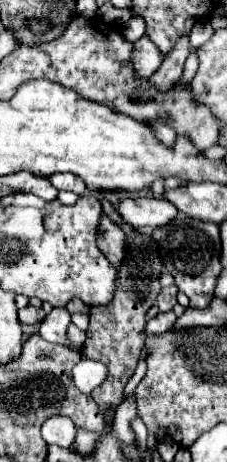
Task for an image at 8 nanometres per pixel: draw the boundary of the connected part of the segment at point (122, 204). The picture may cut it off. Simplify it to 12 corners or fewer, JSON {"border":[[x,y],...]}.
{"border":[[127,197],[117,213],[133,227],[161,227],[177,207],[157,197]]}

